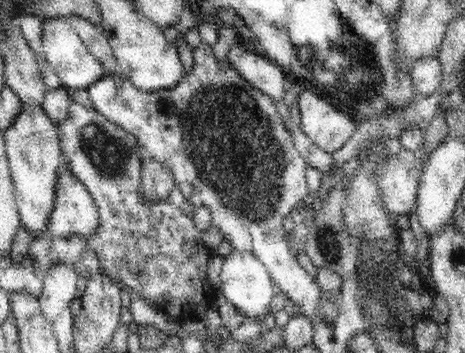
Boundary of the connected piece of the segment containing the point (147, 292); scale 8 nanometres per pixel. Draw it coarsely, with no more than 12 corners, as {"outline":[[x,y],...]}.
{"outline":[[70,100],[62,159],[101,272],[176,323],[214,305],[212,247],[141,192],[146,150]]}

